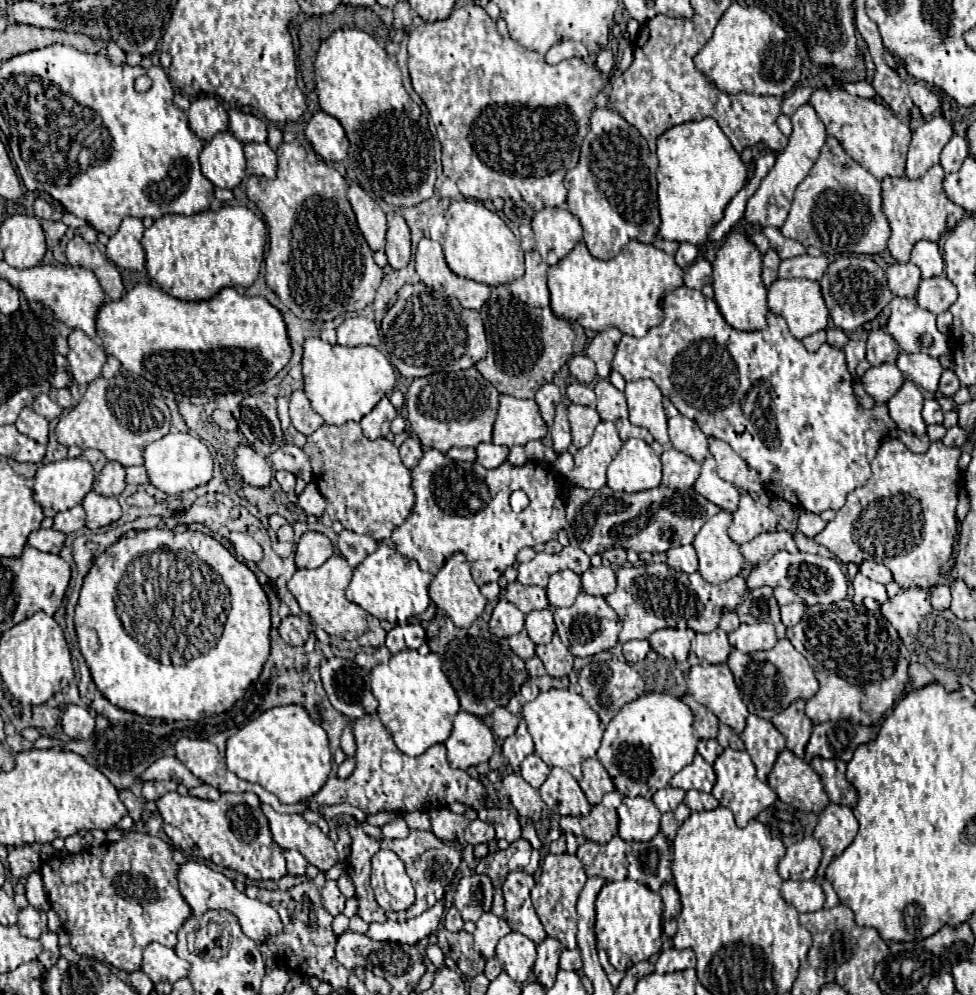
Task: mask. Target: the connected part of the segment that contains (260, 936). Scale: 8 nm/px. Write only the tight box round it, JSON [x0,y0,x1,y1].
[178,861,284,943]

